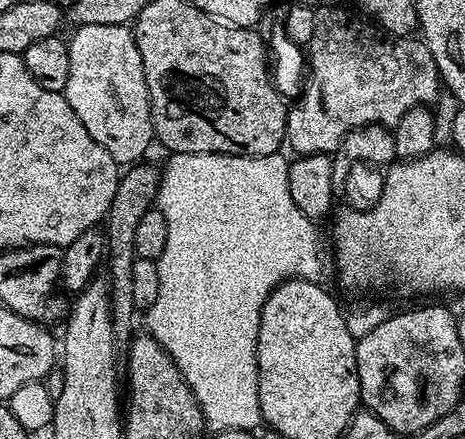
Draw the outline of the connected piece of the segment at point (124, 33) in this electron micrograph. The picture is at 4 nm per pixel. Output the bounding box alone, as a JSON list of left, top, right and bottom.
[64,25,155,167]

